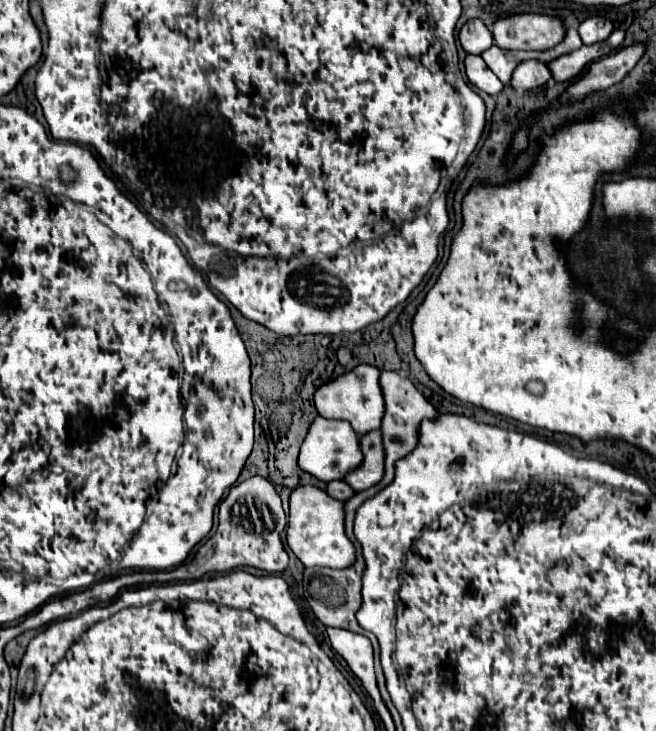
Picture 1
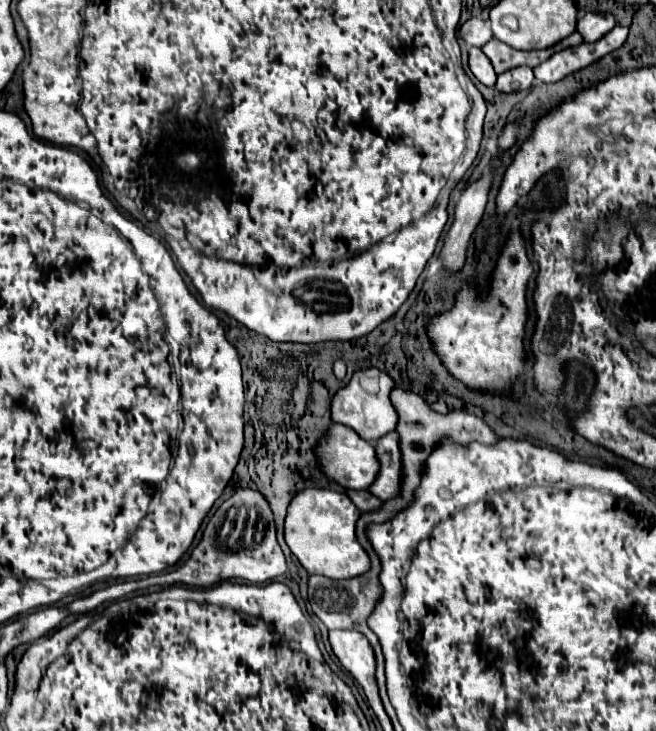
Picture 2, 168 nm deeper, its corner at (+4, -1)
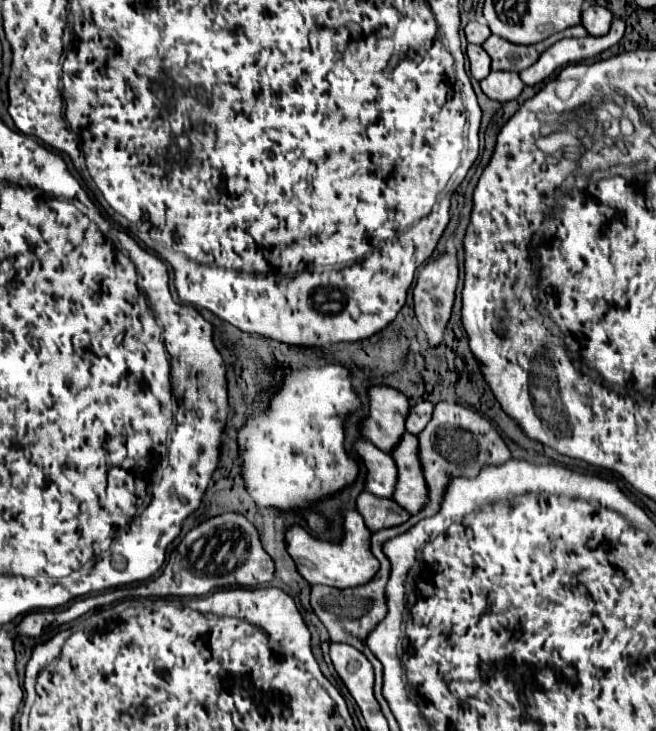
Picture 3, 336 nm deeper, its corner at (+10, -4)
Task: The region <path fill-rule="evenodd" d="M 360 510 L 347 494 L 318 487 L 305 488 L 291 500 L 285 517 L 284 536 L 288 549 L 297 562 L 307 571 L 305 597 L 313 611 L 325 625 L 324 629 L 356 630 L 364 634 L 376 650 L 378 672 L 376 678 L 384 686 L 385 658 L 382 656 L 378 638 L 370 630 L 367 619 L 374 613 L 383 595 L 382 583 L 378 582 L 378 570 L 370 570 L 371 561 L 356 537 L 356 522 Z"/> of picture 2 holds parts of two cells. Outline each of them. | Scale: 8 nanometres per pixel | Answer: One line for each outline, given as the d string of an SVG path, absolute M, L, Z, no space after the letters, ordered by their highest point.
M318 487L305 488L294 496L287 508L284 526L286 545L308 576L342 580L366 574L371 568L371 561L356 537L359 518L360 510L347 494Z
M369 570L366 574L361 574L350 579L331 580L320 575L309 575L306 578L305 585L308 584L308 595L305 591L305 597L313 611L314 618L318 616L325 625L324 629L332 630L356 630L356 632L364 634L370 641L372 648L376 650L376 658L378 658L378 672L376 678L380 682L380 686L384 686L386 676L384 676L385 658L382 656L378 638L374 636L370 630L367 619L370 614L374 613L383 595L382 583L378 582L378 570Z

